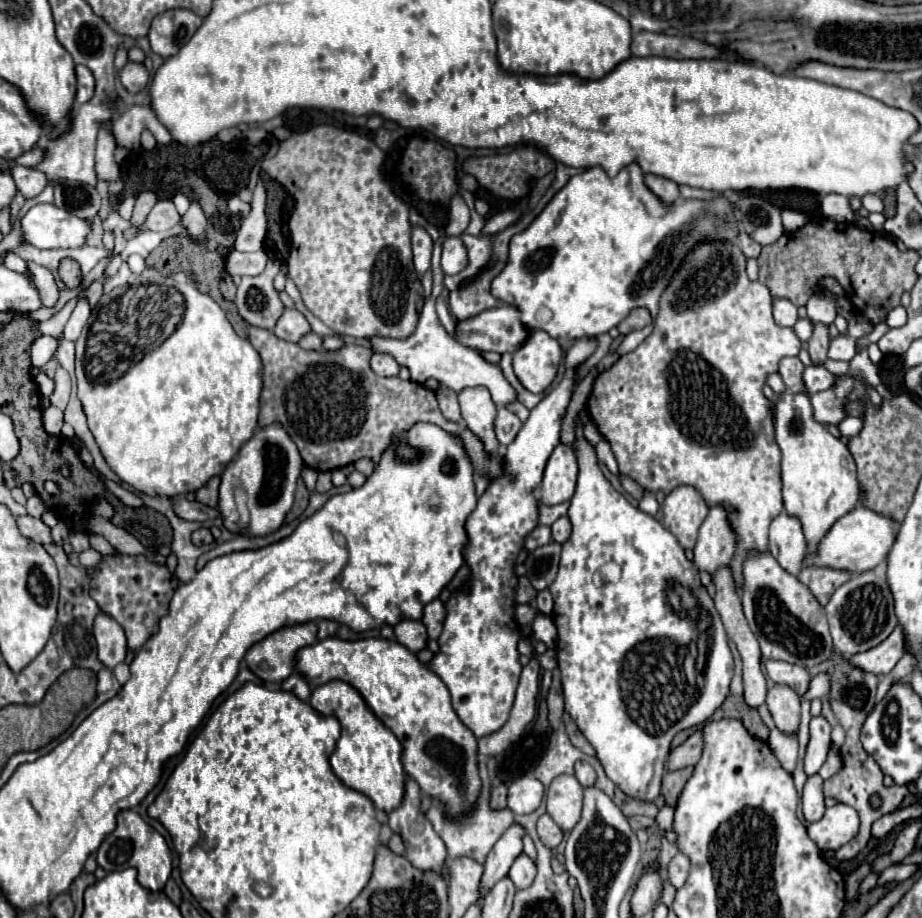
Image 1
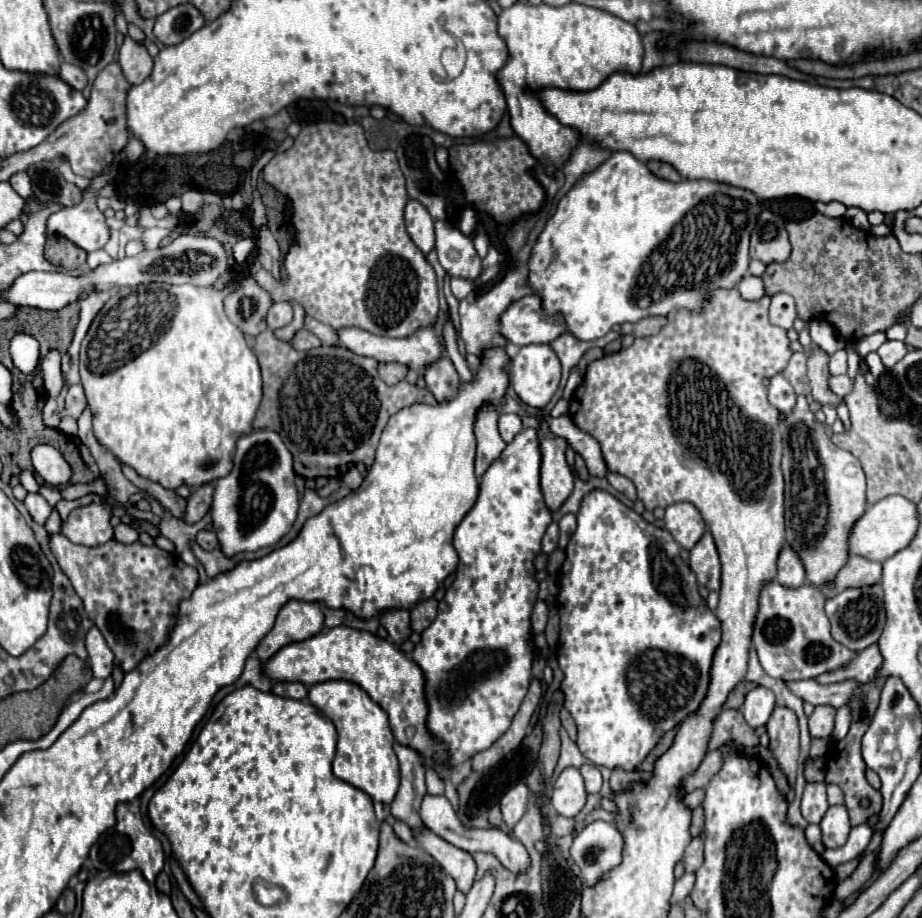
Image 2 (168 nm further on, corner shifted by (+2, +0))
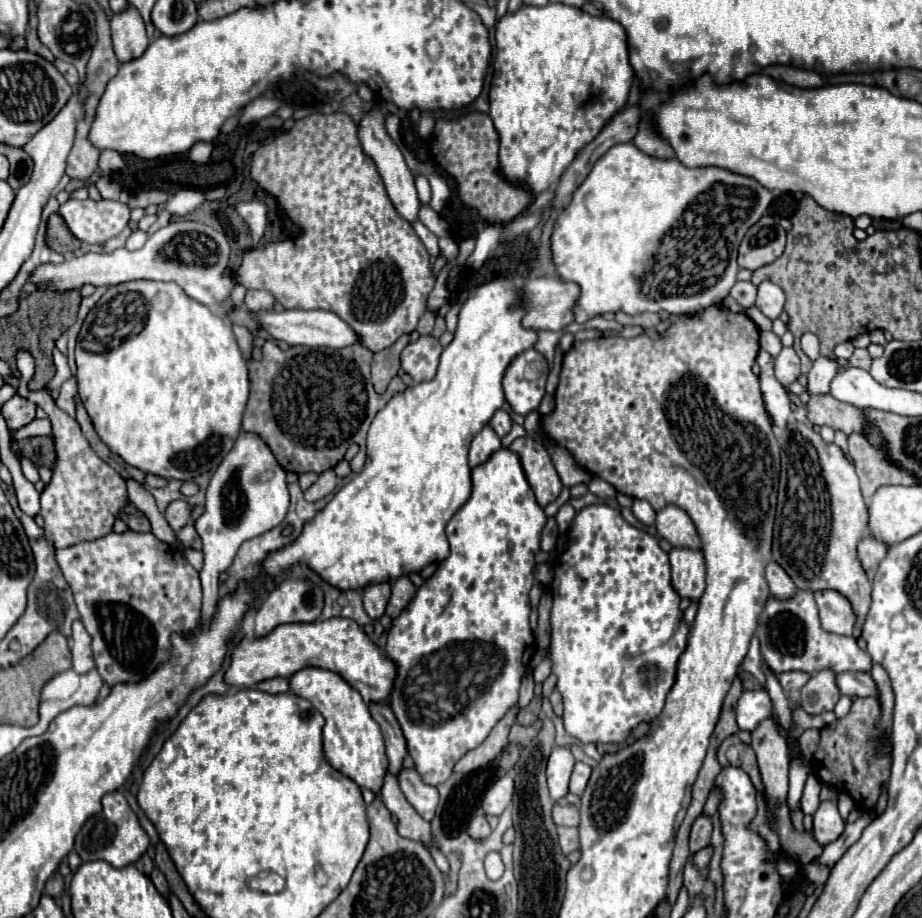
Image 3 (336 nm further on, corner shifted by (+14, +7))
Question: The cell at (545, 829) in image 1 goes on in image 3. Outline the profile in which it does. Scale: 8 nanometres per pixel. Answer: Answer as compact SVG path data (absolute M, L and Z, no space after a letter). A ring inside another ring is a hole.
M569 804L569 806L553 806L553 822L557 826L579 826L581 818L579 818L579 810L577 806Z

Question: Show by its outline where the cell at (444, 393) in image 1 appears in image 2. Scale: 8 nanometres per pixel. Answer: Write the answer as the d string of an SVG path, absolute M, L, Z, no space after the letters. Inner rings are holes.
M441 357L425 367L423 371L427 389L435 395L437 401L451 399L459 387L459 375L449 357Z

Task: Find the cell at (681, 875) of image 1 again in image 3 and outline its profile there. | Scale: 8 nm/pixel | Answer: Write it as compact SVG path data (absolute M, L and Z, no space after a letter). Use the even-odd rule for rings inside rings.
M699 816L693 822L691 834L689 834L689 850L691 850L691 854L705 848L709 844L709 836L711 836L711 820L707 816Z

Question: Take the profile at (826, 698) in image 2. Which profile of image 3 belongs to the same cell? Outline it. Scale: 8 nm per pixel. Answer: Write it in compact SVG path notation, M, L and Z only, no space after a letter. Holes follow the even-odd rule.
M841 672L835 676L837 688L847 696L877 696L877 686L869 672Z

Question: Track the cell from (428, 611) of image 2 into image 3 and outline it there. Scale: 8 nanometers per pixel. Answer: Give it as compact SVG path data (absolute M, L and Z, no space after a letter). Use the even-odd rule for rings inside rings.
M407 576L397 578L393 582L393 594L391 594L391 600L387 604L387 616L397 618L409 606L409 600L413 600L415 592L417 592L417 588Z

